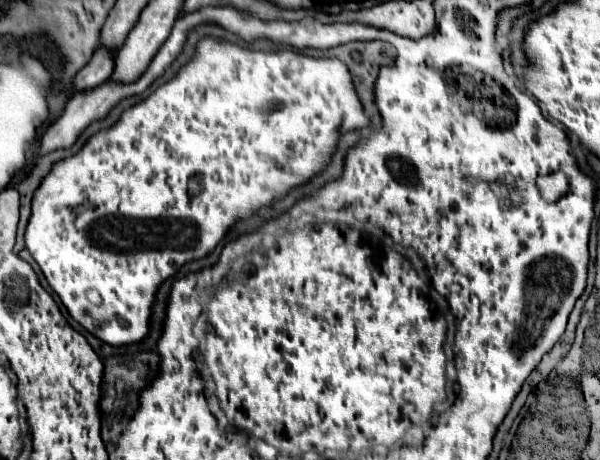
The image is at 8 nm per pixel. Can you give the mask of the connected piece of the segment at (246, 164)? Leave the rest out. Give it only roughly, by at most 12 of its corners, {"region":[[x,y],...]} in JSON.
{"region":[[208,35],[56,161],[26,249],[142,343],[158,287],[372,127],[340,59]]}

